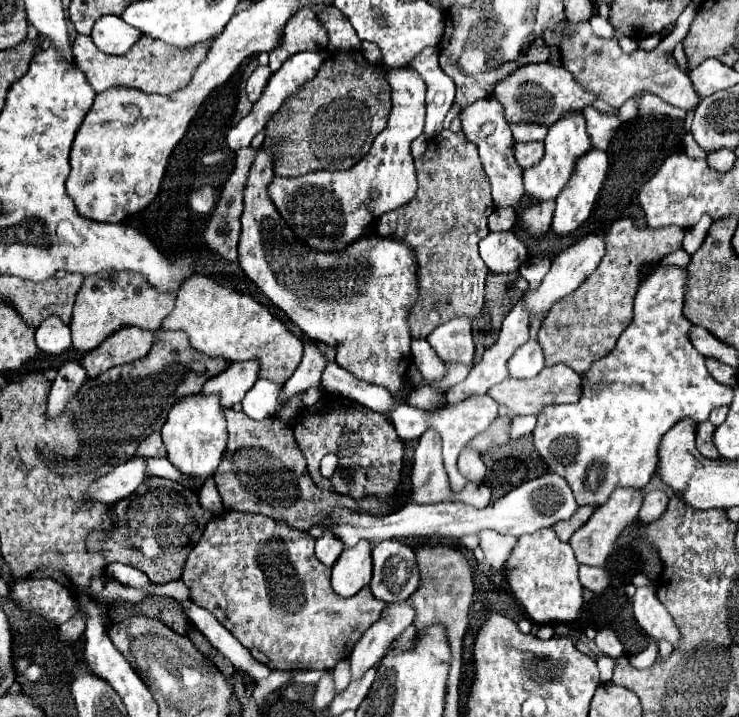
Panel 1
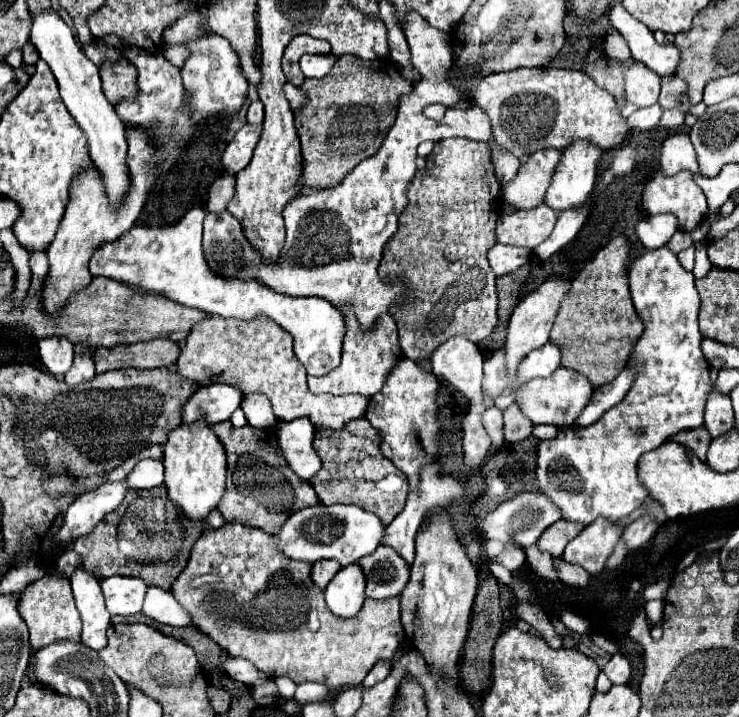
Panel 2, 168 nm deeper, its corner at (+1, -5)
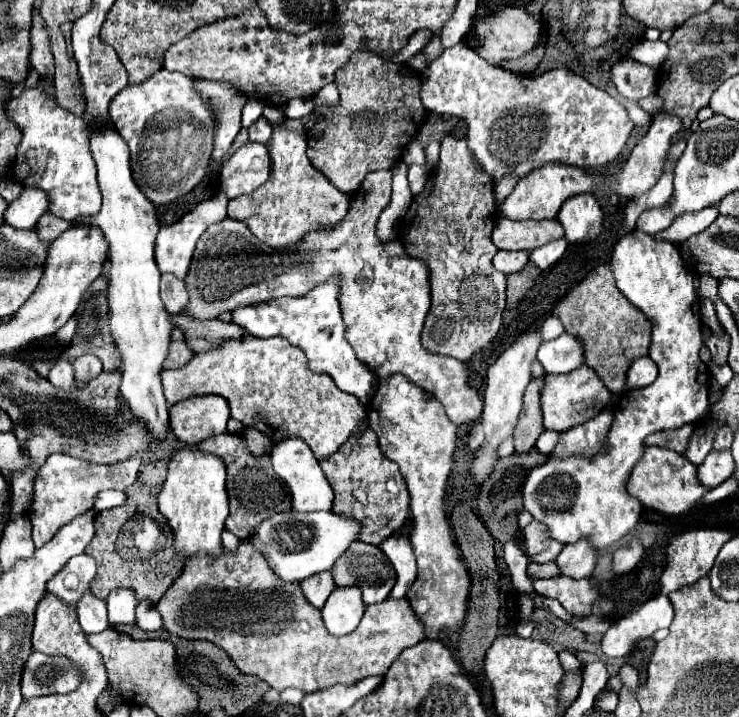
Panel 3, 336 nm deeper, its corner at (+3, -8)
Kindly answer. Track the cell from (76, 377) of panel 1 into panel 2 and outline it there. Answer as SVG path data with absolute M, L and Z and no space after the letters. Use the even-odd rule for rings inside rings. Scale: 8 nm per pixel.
M81 353L81 355L75 355L73 367L65 373L65 383L77 385L81 381L91 381L93 377L95 377L93 353Z

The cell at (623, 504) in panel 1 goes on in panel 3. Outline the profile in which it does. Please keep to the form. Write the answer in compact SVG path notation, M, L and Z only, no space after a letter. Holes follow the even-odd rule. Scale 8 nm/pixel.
M581 538L579 542L567 544L555 562L561 568L561 574L579 580L579 578L591 578L597 560L599 560L599 550L595 550L591 542Z

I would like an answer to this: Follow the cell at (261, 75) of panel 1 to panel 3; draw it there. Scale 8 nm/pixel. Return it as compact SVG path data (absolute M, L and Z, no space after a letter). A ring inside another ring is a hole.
M261 116L259 120L255 120L255 122L249 126L249 140L267 144L269 136L271 136L271 124L269 124L263 116Z

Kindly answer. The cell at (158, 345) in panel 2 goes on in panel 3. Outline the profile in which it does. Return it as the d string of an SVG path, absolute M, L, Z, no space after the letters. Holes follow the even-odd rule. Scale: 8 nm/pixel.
M175 328L171 332L171 348L167 352L167 362L163 362L163 370L165 368L181 368L185 366L189 360L193 358L193 352L187 348L185 344L185 336L179 328Z

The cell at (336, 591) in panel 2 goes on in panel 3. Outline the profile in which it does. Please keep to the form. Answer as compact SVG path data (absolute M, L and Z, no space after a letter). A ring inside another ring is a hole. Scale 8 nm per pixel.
M357 586L335 588L321 612L323 612L323 622L331 634L343 636L353 632L359 626L361 616L365 612L365 604L361 600L359 588Z

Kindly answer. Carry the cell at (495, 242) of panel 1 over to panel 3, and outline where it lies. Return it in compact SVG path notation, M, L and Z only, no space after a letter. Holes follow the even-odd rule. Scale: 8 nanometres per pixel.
M499 250L493 258L493 266L503 274L513 274L513 272L519 272L527 264L527 260L529 260L529 252Z

